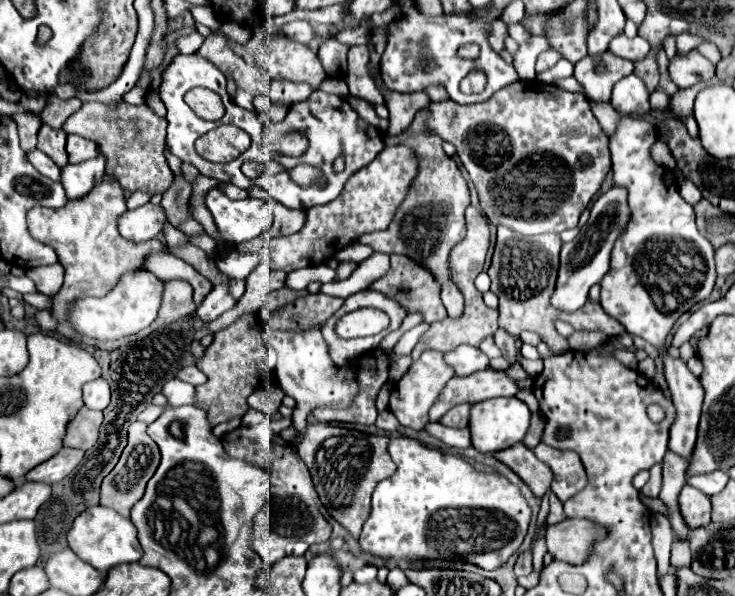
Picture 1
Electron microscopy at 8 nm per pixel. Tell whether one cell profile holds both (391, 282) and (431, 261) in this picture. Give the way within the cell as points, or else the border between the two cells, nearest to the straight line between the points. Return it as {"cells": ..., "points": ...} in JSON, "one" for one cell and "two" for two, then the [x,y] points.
{"cells":"two","points":[[390,256],[400,254],[420,264],[421,268],[424,268],[425,272],[429,272],[433,280],[436,280],[440,286],[442,301]]}

